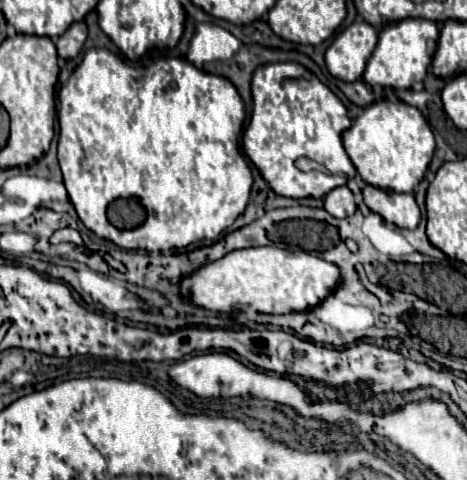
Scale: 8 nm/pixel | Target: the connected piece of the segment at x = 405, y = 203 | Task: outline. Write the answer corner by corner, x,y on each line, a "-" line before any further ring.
372,185
362,189
364,203
378,215
382,215
388,223
394,223
402,229
416,229
420,223
420,209
412,193
394,193
384,191

